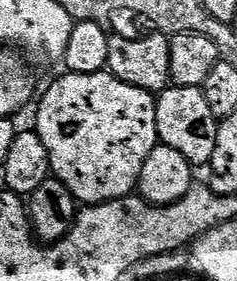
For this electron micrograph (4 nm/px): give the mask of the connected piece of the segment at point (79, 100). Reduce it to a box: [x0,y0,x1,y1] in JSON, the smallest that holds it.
[36,71,159,206]

